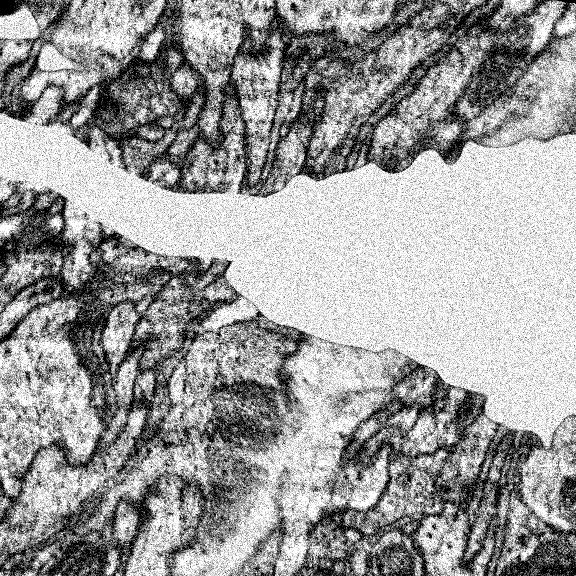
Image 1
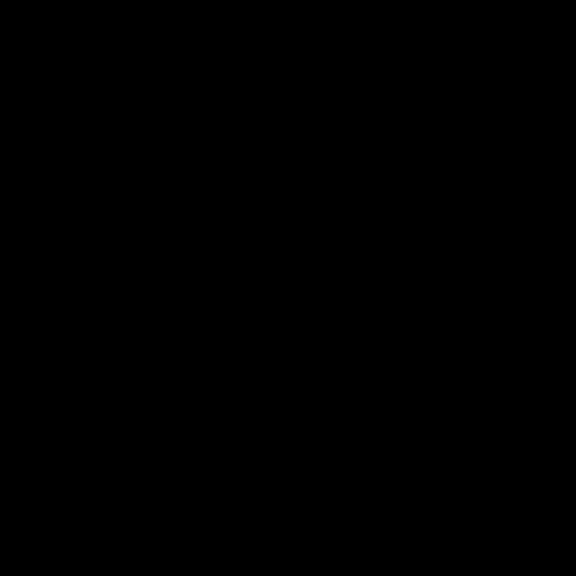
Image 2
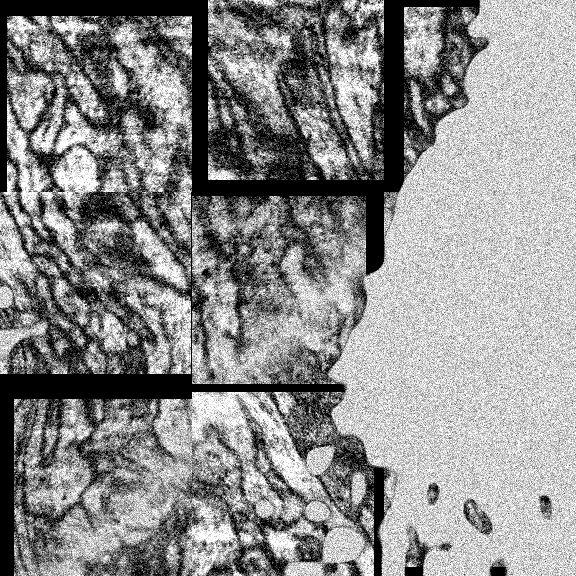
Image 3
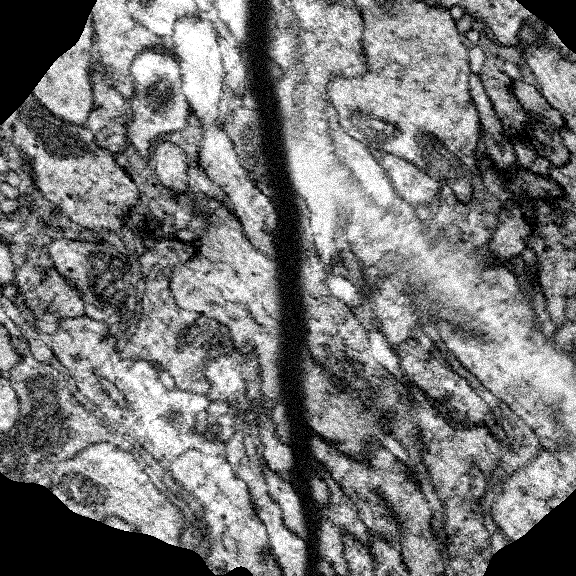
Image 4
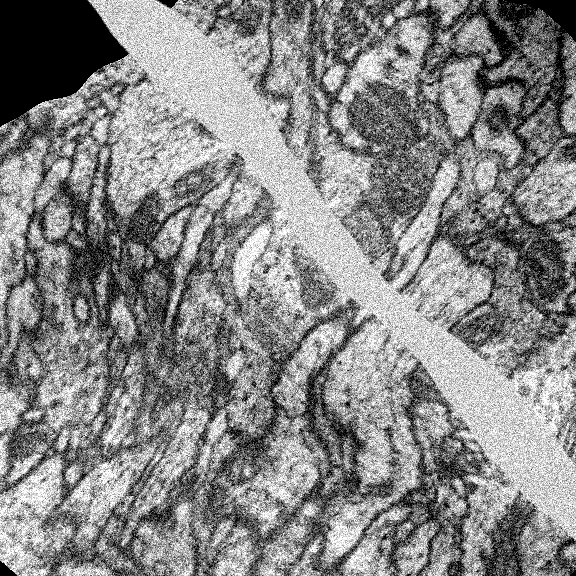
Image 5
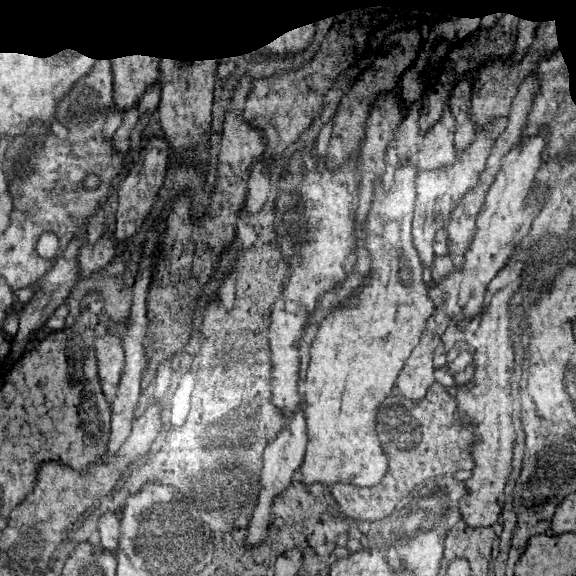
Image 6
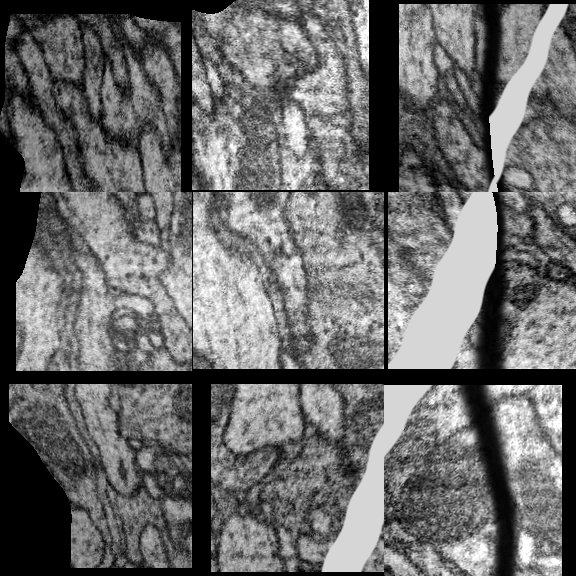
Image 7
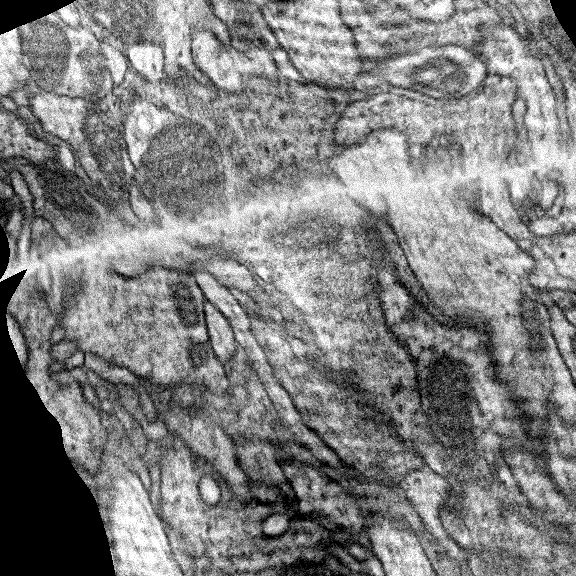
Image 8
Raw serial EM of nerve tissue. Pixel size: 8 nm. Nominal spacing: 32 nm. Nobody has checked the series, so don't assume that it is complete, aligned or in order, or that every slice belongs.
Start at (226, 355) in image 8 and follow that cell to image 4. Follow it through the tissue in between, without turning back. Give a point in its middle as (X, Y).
(419, 187)

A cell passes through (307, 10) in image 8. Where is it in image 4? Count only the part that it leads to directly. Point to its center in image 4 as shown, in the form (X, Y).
(78, 176)

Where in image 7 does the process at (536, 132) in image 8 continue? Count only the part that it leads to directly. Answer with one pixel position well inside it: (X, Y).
(122, 472)

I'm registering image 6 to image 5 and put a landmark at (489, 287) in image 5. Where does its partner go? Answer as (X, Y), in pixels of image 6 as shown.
(384, 472)

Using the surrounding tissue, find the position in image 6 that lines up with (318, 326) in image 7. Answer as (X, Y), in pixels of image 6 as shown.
(266, 383)

